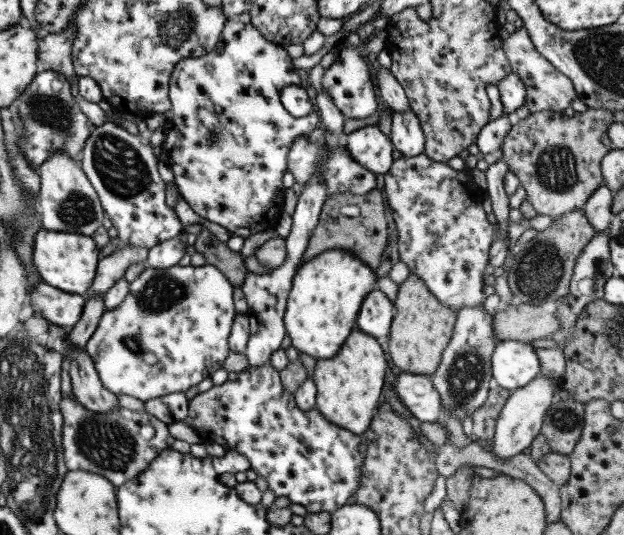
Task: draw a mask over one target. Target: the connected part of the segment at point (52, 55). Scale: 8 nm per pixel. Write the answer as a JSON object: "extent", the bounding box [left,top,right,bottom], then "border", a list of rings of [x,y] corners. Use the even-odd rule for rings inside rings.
{"extent":[37,25,75,81],"border":[[[70,25],[57,33],[46,33],[37,42],[37,64],[39,70],[55,70],[71,81],[71,44],[75,28]]]}

